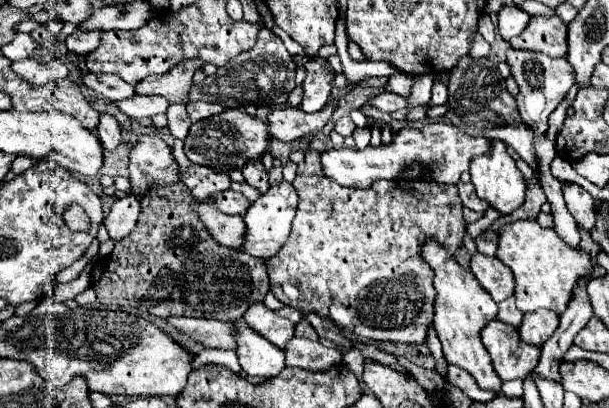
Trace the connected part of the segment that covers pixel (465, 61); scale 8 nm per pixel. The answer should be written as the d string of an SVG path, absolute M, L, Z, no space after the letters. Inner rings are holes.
M461 58L461 62L453 68L449 80L449 112L445 120L457 124L461 130L469 130L473 136L485 136L489 140L503 140L511 146L537 174L537 154L535 154L535 132L521 120L517 112L517 100L505 88L505 78L497 70L497 66L487 58Z

